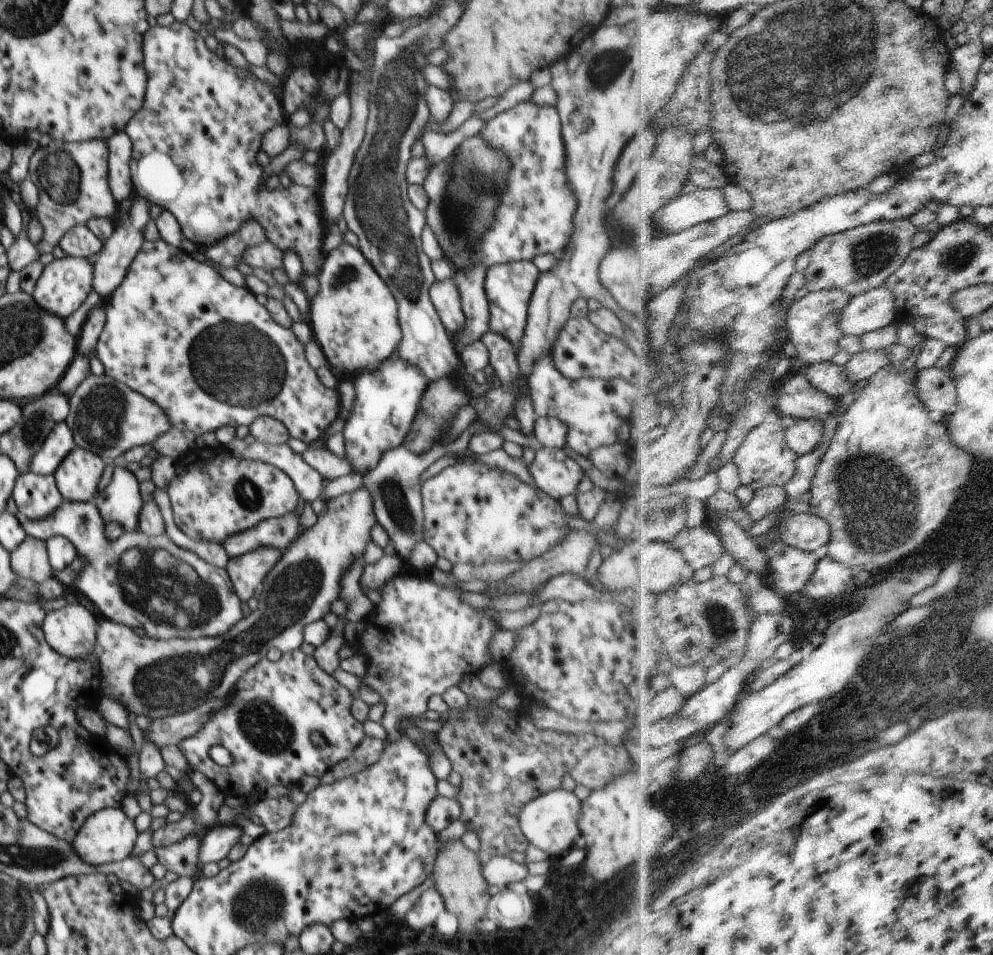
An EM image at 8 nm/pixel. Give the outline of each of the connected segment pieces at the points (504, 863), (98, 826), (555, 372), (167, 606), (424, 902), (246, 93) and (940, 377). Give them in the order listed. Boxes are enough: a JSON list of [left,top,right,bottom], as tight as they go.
[[482,857,528,889],[72,807,138,866],[527,357,657,457],[16,500,244,639],[406,889,446,930],[125,20,329,278],[916,366,959,414]]

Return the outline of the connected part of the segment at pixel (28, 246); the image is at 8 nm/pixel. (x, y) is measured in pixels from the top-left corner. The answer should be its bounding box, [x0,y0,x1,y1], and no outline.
[7,190,40,271]

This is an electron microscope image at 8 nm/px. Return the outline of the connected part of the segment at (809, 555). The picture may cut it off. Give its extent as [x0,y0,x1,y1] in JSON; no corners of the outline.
[765,541,828,596]

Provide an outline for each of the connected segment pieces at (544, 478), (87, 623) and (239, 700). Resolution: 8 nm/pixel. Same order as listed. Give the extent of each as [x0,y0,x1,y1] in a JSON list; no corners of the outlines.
[[527,447,585,500],[41,604,98,660],[177,649,365,800]]

